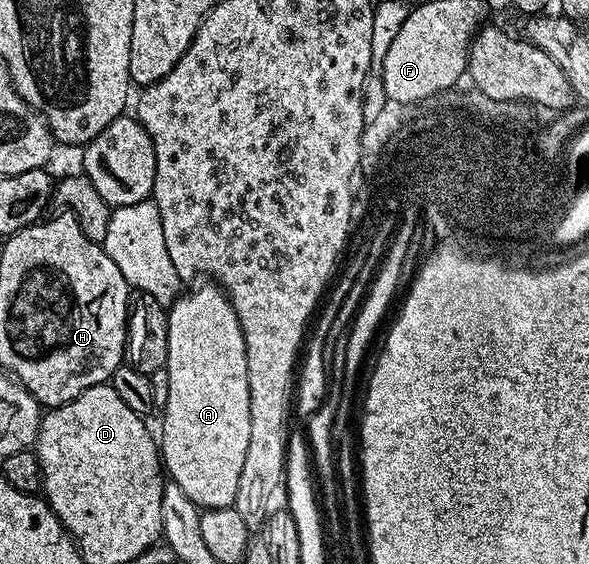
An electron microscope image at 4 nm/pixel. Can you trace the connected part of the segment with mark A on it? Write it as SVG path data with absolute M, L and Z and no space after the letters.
M216 285L208 286L197 287L194 291L189 292L186 290L180 297L174 299L173 306L168 308L169 352L164 367L169 371L170 391L163 402L165 416L161 419L161 435L159 431L159 454L168 478L175 485L179 485L179 489L183 489L183 493L187 493L187 497L191 497L191 501L195 501L197 506L202 509L231 507L236 504L239 473L243 473L243 461L247 457L247 449L251 441L251 401L249 400L249 382L247 381L247 353L245 352L245 342L239 325L239 317L229 303L229 299L225 296L225 292Z

